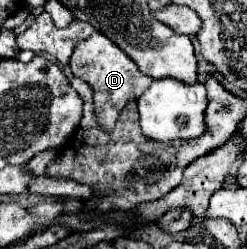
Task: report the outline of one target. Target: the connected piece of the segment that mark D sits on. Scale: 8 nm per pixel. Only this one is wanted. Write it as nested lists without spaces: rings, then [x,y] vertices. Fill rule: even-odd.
[[[94,30],[86,40],[78,42],[78,46],[74,48],[74,52],[70,56],[70,68],[72,68],[74,76],[86,80],[94,88],[96,114],[100,118],[100,124],[106,130],[114,128],[114,122],[116,122],[120,110],[124,108],[124,104],[138,100],[152,82],[152,78],[142,74],[138,70],[136,62],[132,62],[132,58],[128,54],[124,54],[122,48],[118,48],[112,40],[108,40],[98,30]]]

